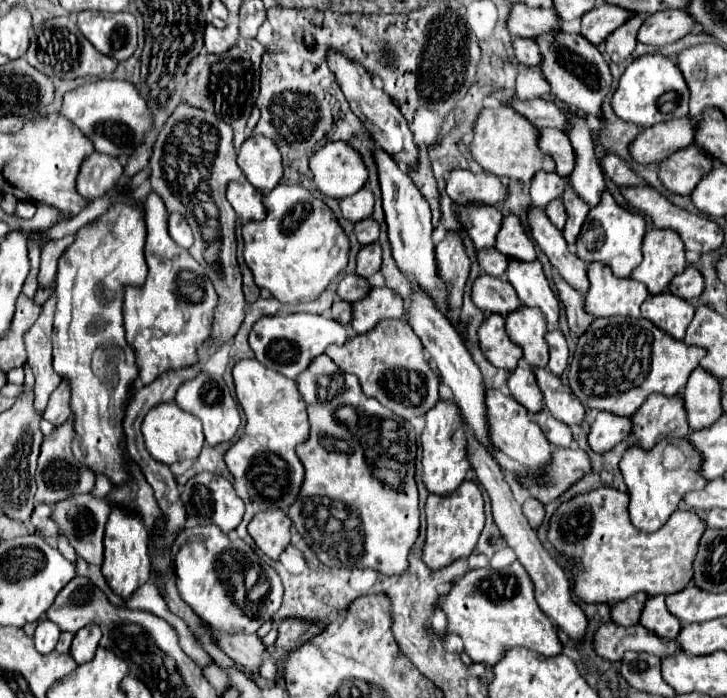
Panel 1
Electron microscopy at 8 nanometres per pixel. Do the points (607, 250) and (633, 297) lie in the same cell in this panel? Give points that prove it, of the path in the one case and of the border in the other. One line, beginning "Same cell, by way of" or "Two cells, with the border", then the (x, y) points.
Two cells, with the border (588, 263), (599, 261), (603, 264), (606, 264), (607, 266), (610, 266), (610, 269), (613, 271), (613, 274), (616, 274), (619, 278), (631, 277)

